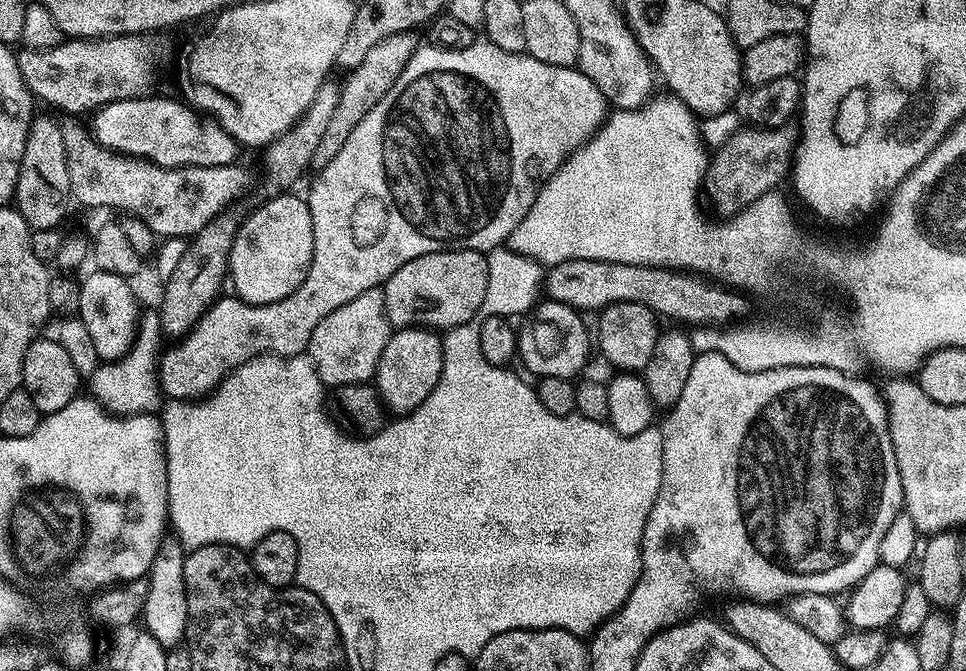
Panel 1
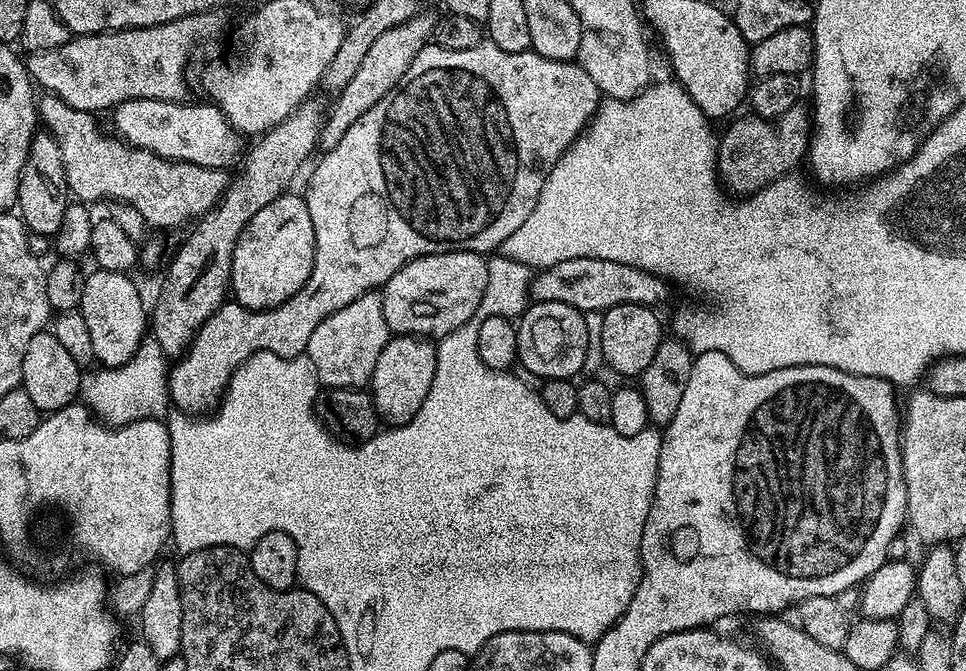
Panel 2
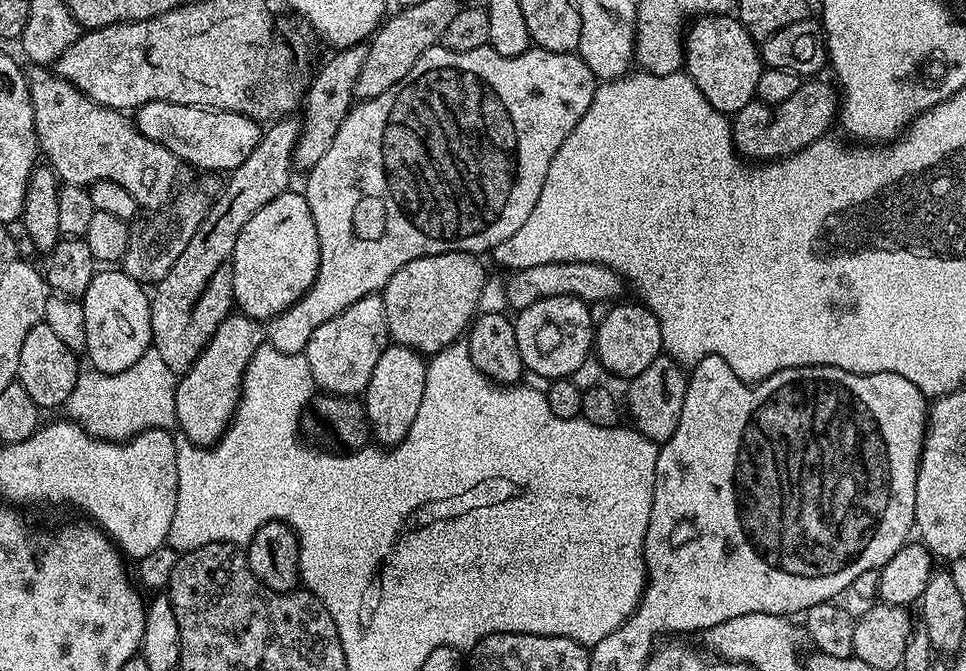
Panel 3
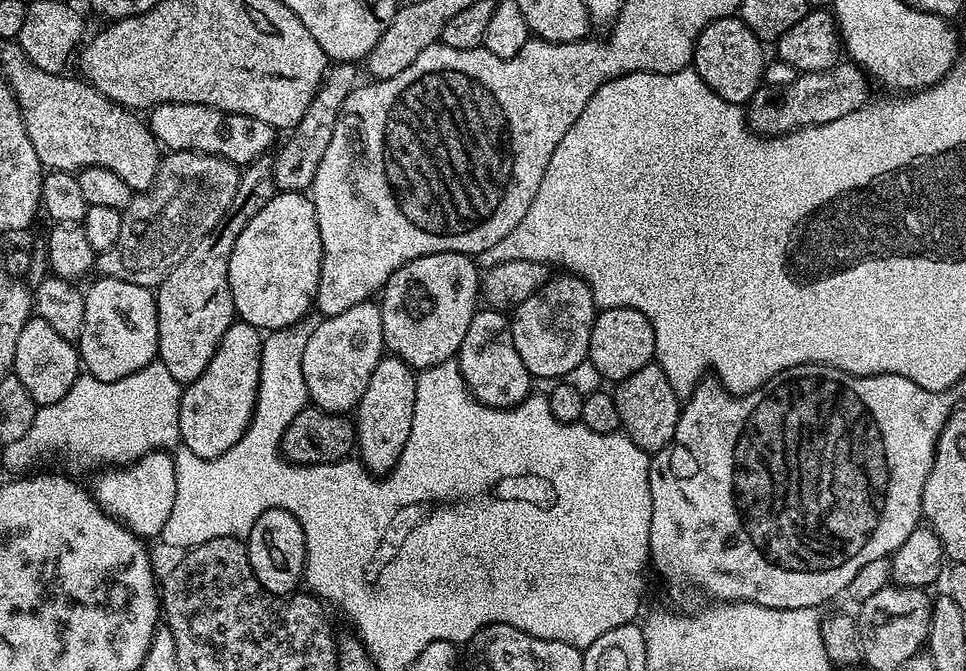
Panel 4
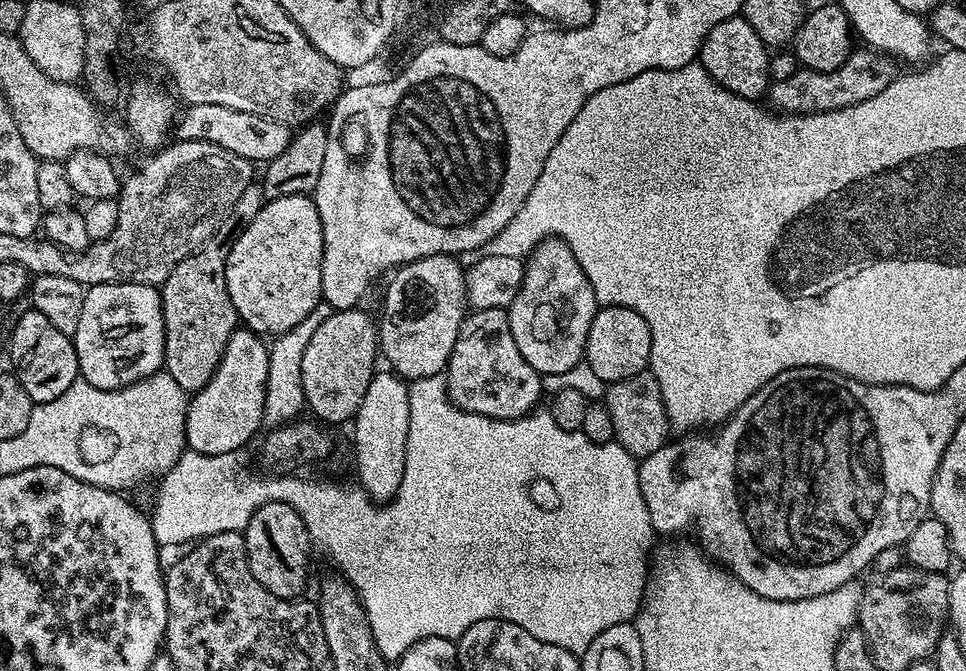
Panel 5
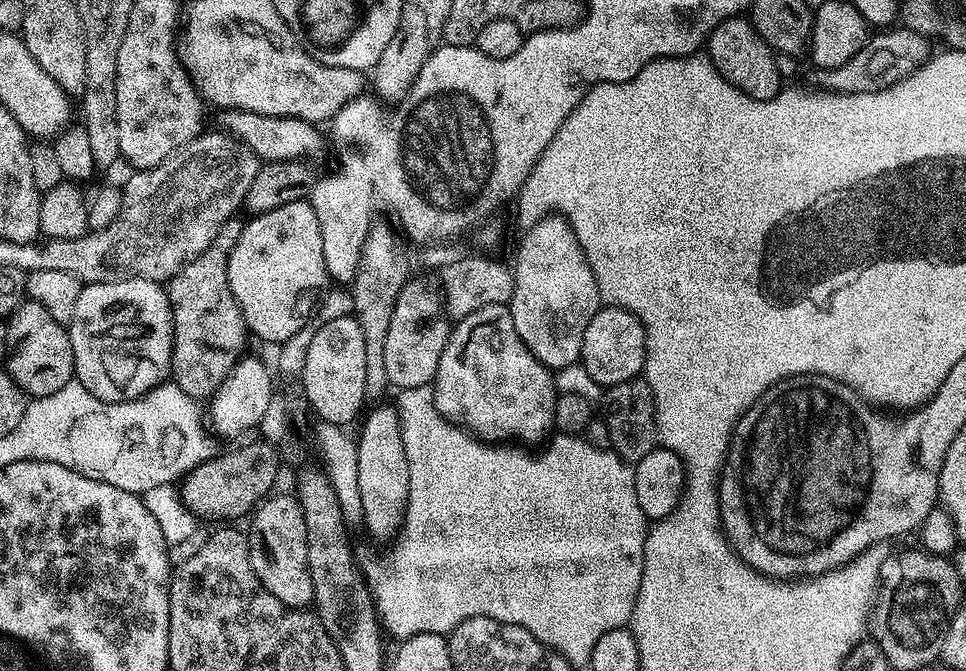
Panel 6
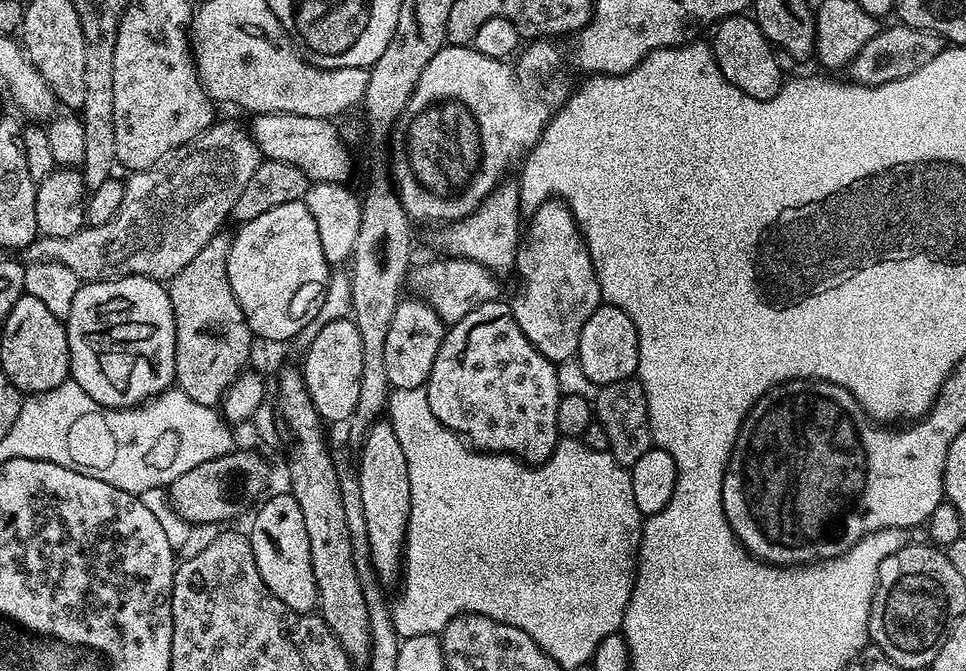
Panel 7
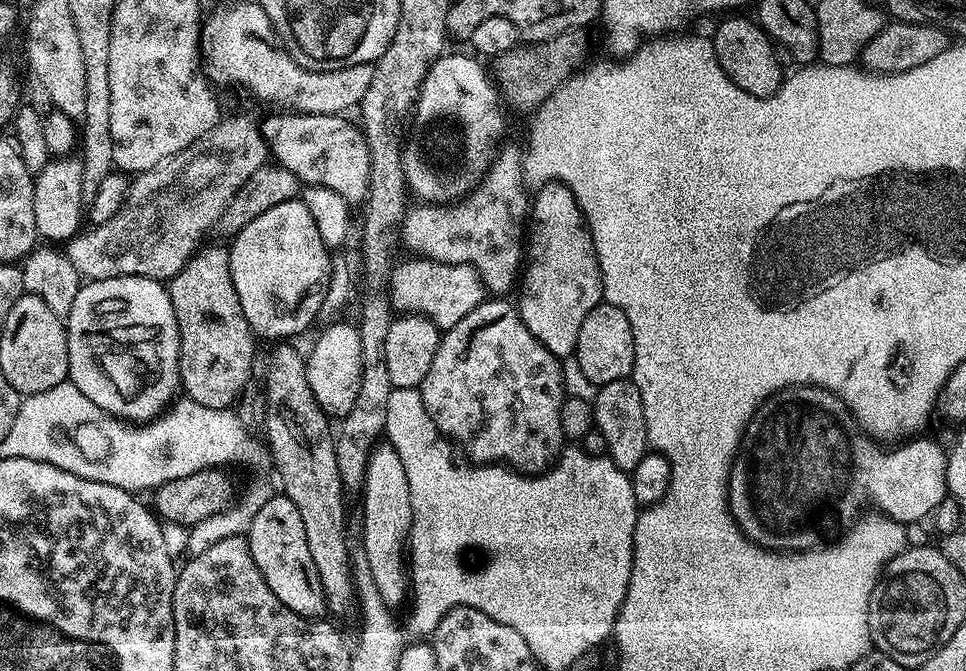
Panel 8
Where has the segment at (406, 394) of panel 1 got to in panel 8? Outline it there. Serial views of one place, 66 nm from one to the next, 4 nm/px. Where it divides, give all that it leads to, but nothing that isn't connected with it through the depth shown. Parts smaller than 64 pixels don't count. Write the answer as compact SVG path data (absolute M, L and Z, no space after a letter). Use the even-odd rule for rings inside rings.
M387 442L377 443L373 448L362 489L364 496L364 537L367 561L370 562L371 576L378 586L378 591L392 610L398 609L404 595L410 592L410 564L406 553L410 548L412 534L412 499L410 486L406 482L406 470L402 466L402 458L392 445Z

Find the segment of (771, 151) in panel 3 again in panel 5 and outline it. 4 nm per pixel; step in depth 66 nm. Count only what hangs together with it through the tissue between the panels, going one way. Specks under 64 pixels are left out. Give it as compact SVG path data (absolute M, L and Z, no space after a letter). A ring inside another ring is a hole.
M867 46L857 47L838 66L838 70L815 72L801 67L790 78L772 80L766 93L766 100L777 113L790 116L804 116L808 112L833 112L854 106L858 102L866 102L866 98L874 98L874 94L882 94L890 82L898 75L897 61L893 57L875 51Z

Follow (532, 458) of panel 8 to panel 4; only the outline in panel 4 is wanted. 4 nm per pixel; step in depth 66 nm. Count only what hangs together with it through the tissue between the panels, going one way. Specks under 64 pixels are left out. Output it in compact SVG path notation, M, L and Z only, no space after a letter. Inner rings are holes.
M476 311L466 330L466 338L462 338L458 363L469 392L480 404L491 408L513 408L516 404L521 404L533 391L534 377L526 370L518 354L518 346L514 346L512 326L503 311Z

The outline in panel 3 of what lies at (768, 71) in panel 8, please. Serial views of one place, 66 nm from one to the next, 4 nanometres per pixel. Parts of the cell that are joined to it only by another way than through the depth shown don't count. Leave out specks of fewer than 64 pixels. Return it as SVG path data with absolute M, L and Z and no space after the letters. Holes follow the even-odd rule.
M735 15L701 16L687 25L684 38L683 67L702 90L706 102L719 112L734 114L756 95L762 61L757 41L740 25Z

